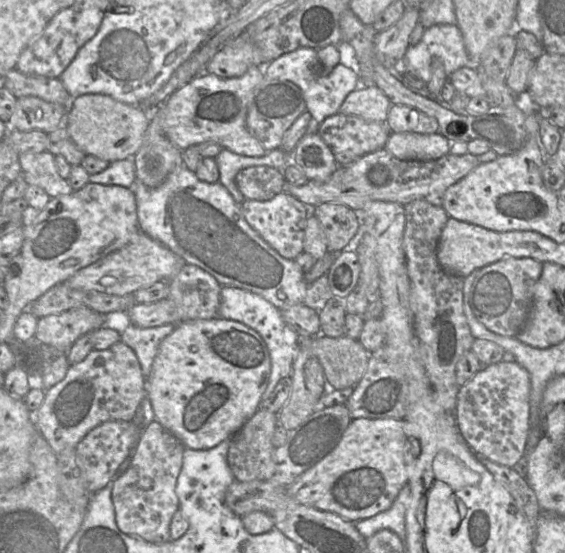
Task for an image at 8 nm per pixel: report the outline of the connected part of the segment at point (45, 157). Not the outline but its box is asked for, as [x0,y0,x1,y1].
[19,152,74,198]

